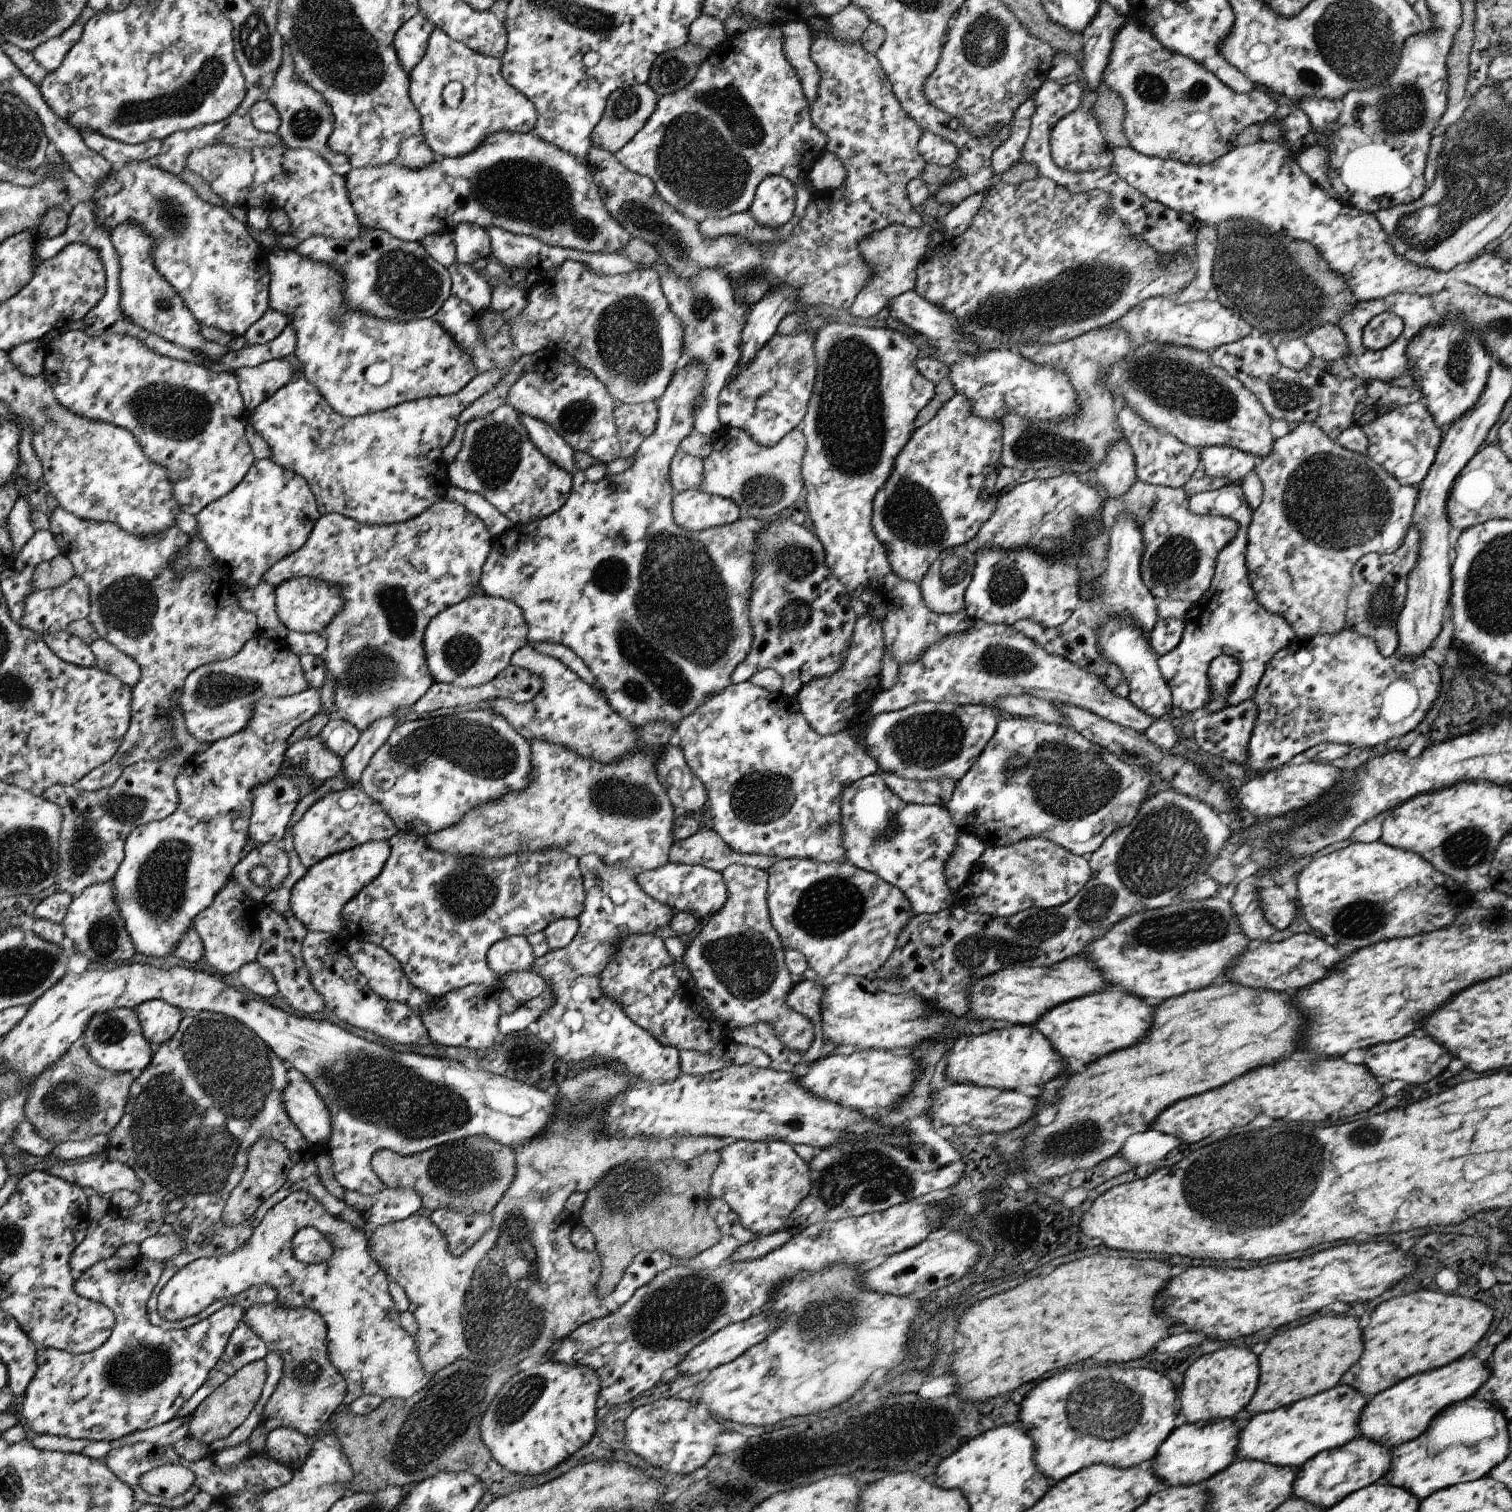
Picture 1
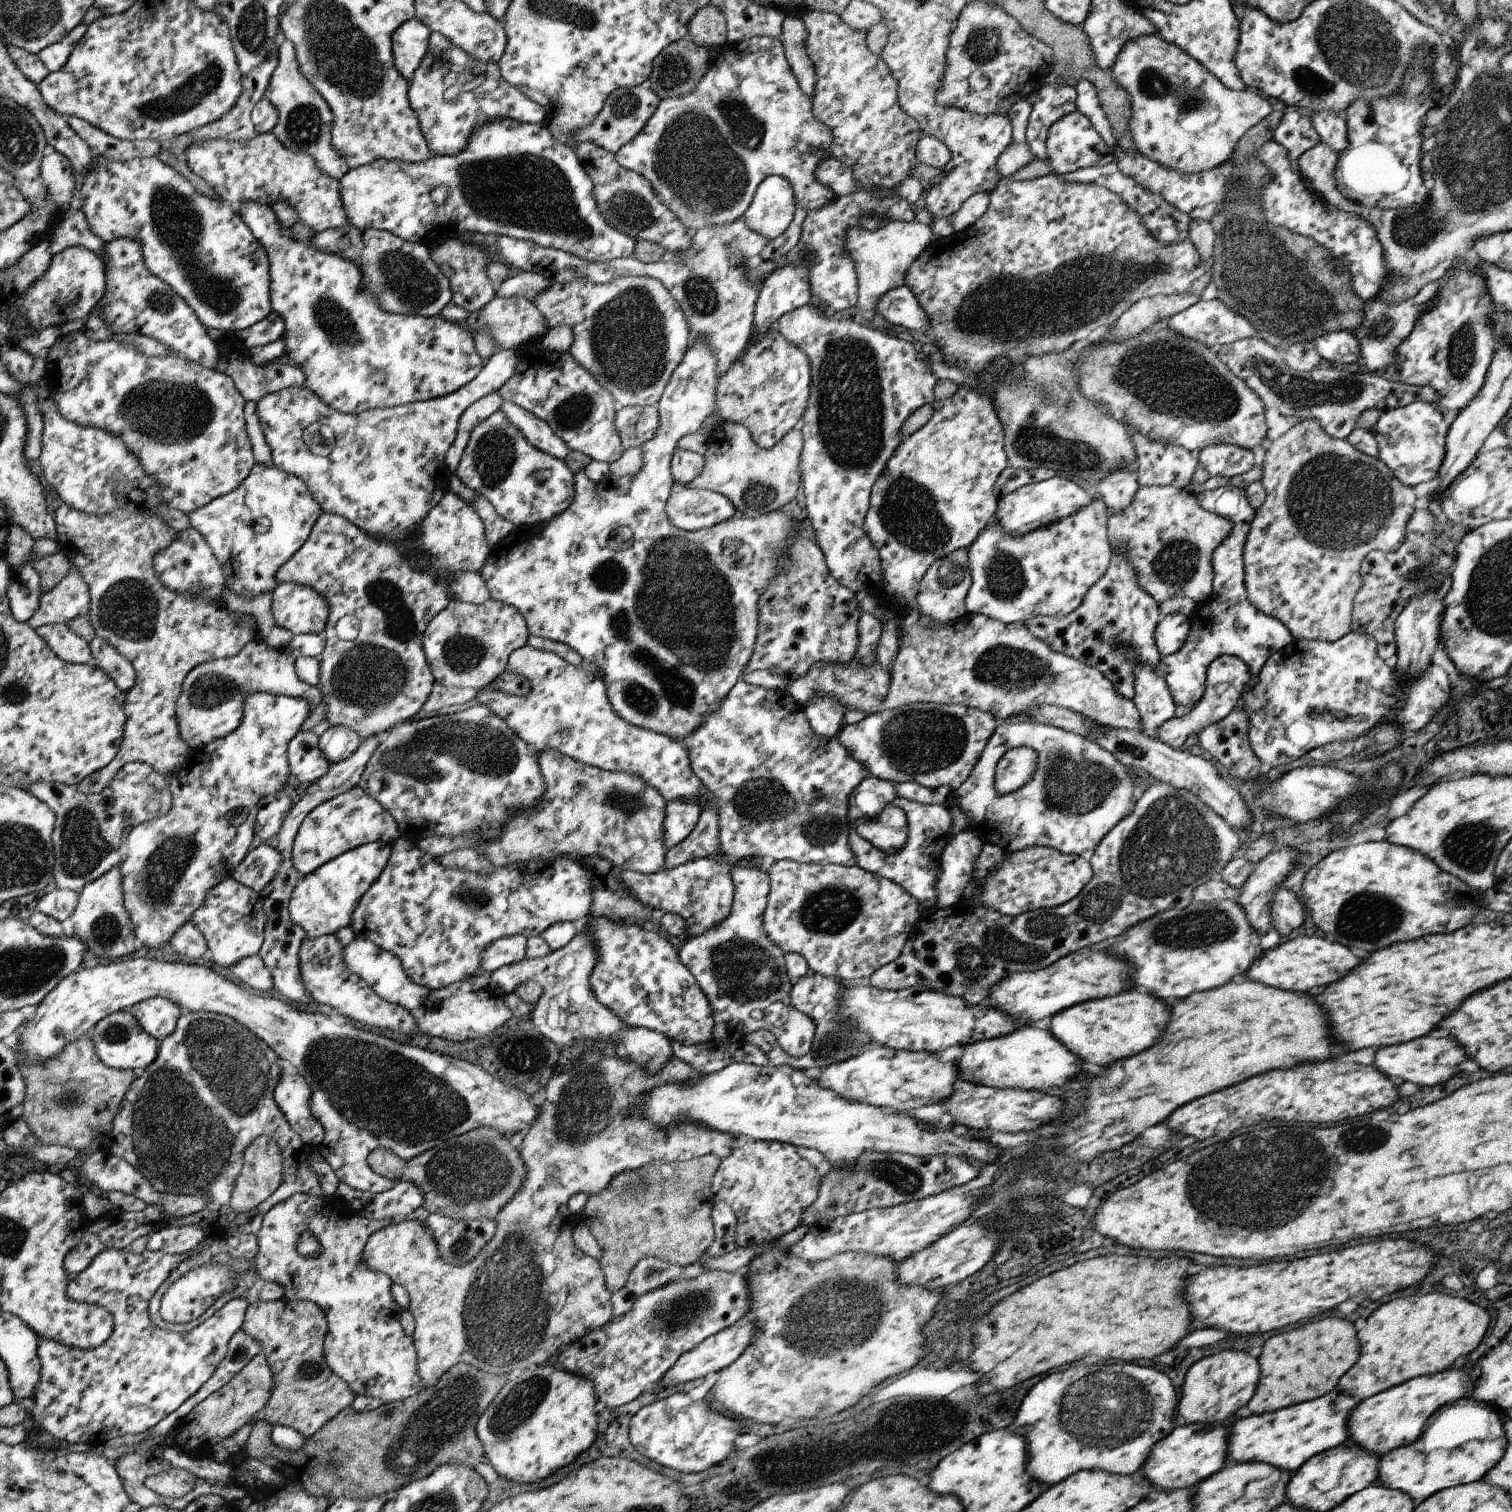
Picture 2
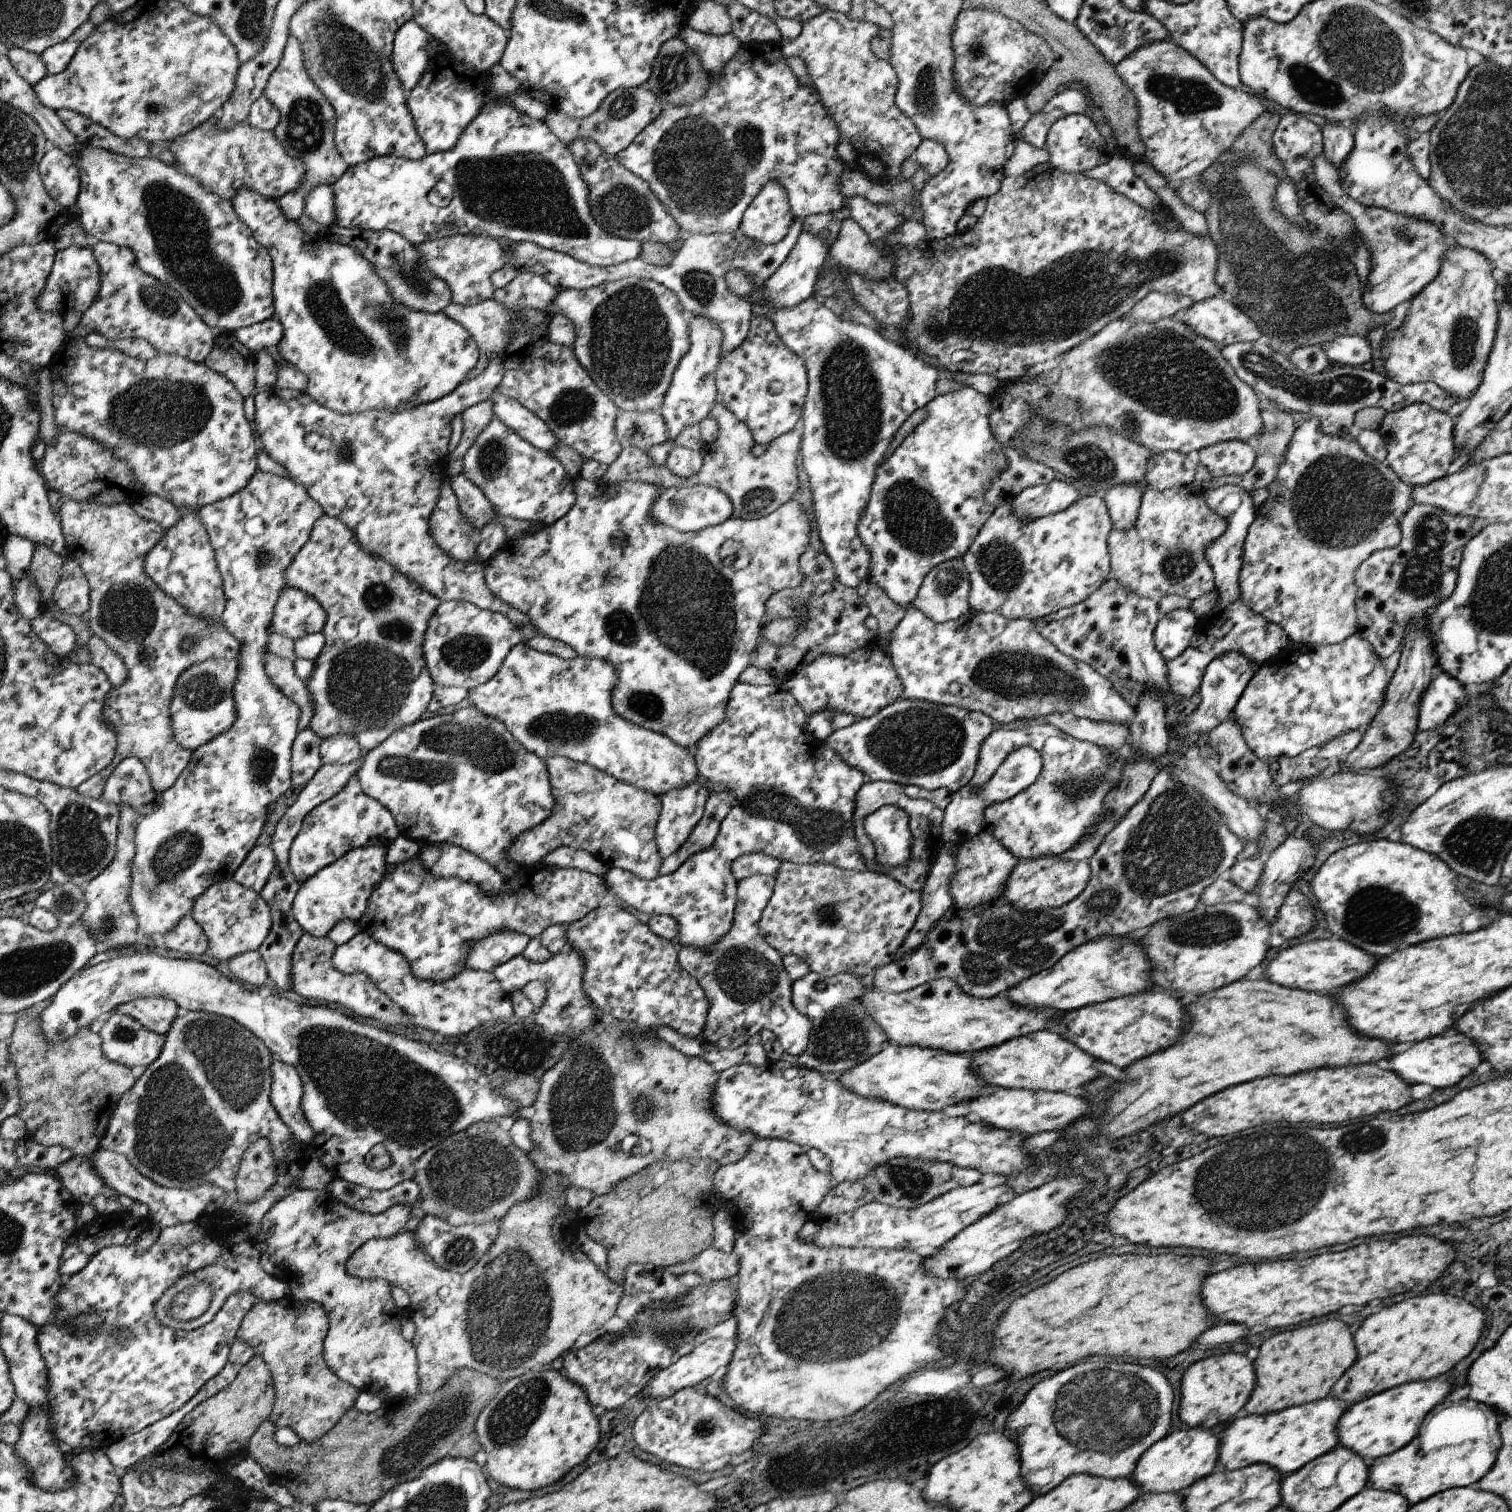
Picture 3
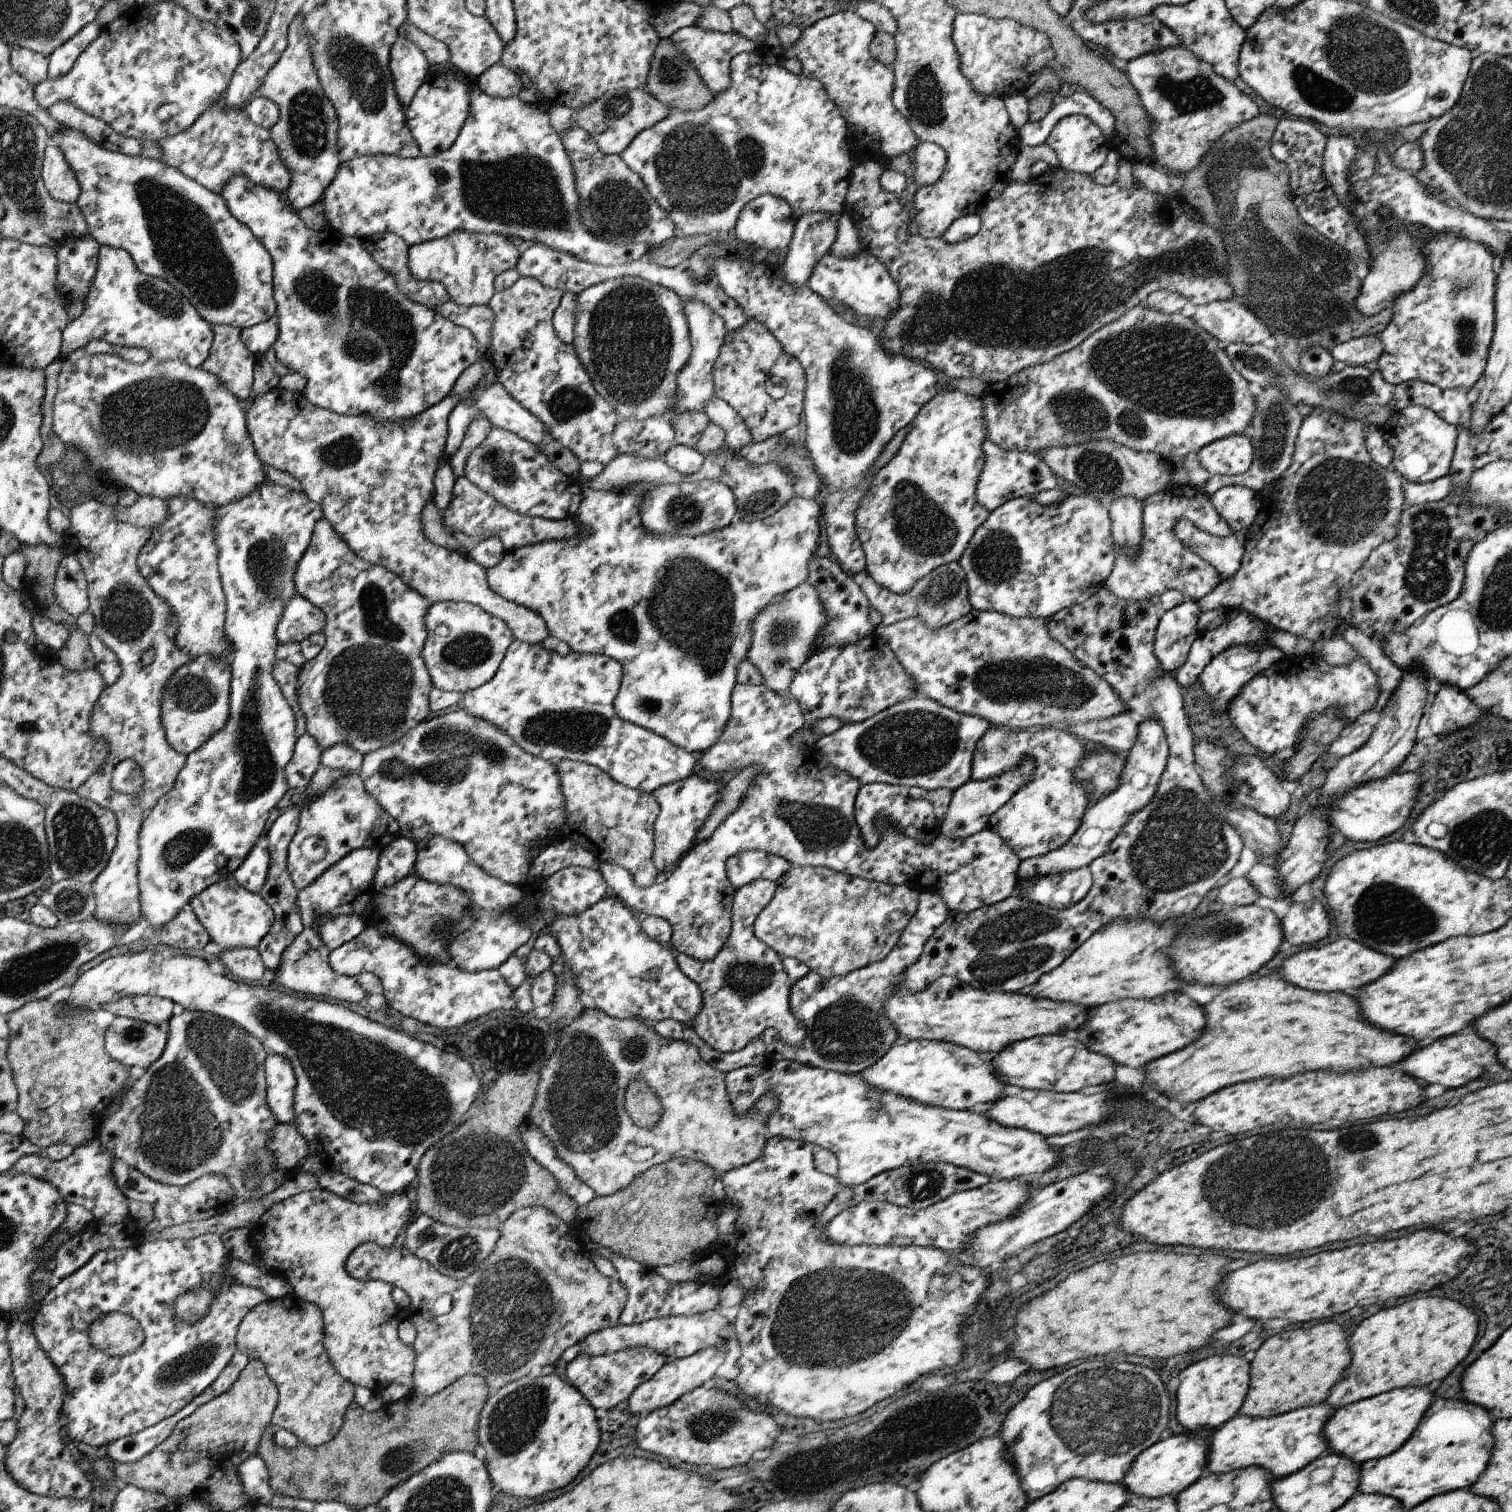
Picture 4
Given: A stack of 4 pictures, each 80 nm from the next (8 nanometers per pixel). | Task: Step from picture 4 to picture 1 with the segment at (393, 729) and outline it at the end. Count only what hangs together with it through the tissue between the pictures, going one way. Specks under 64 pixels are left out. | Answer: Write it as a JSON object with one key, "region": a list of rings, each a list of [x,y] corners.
{"region":[[[443,498],[431,505],[425,512],[418,514],[417,517],[393,525],[359,524],[337,513],[320,515],[313,523],[311,532],[303,543],[302,548],[291,553],[289,557],[283,557],[281,561],[270,567],[267,573],[264,573],[263,582],[270,584],[272,587],[281,585],[282,582],[295,577],[307,577],[325,581],[329,585],[336,585],[340,589],[340,594],[344,599],[342,609],[339,609],[335,618],[329,622],[325,627],[325,632],[322,634],[326,640],[326,647],[321,656],[321,666],[325,670],[325,676],[329,672],[334,682],[332,717],[337,717],[342,721],[352,724],[360,733],[375,721],[379,721],[385,717],[400,716],[403,719],[408,718],[406,711],[409,711],[419,698],[422,698],[426,694],[427,689],[434,684],[433,675],[426,665],[424,648],[422,647],[422,636],[425,627],[436,614],[470,596],[470,592],[478,584],[482,566],[490,554],[492,544],[493,538],[491,538],[489,528],[487,528],[486,523],[482,519],[477,515],[471,514],[461,503]]]}

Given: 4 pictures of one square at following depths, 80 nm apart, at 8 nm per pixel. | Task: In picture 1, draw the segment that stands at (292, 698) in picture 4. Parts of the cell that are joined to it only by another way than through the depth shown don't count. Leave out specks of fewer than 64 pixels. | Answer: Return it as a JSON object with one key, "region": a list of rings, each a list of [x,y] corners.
{"region":[[[257,632],[231,658],[198,666],[187,676],[178,698],[178,710],[183,717],[184,728],[193,735],[195,740],[207,744],[238,733],[249,722],[250,710],[255,701],[265,697],[290,698],[309,688],[302,667],[299,666],[299,660],[301,657],[290,651],[285,644],[267,639],[263,632]]]}

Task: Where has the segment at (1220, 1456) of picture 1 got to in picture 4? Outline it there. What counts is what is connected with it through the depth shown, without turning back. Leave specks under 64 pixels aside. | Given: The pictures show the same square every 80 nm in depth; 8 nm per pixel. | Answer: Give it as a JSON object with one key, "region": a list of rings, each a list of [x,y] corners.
{"region":[[[1165,1434],[1159,1442],[1143,1450],[1131,1462],[1120,1484],[1123,1484],[1132,1494],[1145,1496],[1145,1498],[1175,1496],[1205,1474],[1207,1458],[1208,1442],[1200,1438],[1187,1438],[1187,1435],[1182,1434]]]}

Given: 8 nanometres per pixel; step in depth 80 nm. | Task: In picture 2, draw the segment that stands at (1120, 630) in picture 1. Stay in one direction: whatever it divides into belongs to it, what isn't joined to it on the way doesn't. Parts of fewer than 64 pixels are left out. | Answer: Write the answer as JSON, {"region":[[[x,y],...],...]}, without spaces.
{"region":[[[1134,663],[1134,696],[1132,704],[1140,717],[1143,734],[1153,738],[1153,734],[1164,721],[1170,720],[1178,712],[1171,699],[1168,687],[1155,669]]]}

